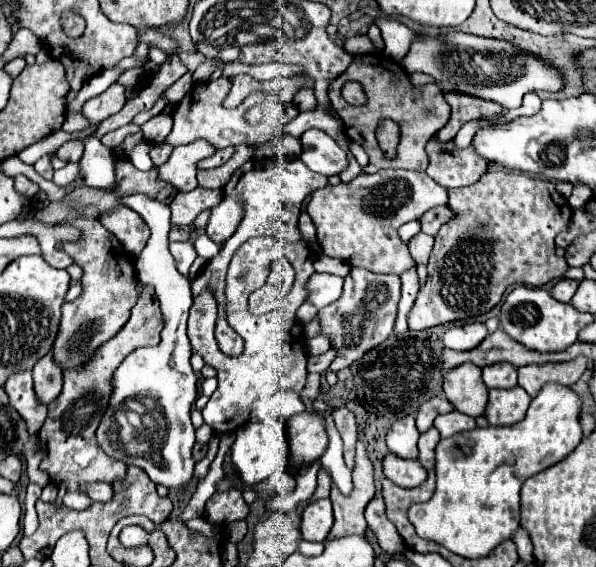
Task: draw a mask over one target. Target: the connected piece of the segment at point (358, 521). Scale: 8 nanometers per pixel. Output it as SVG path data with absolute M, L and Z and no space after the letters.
M357 441L357 465L353 469L353 491L349 495L341 495L341 491L331 485L331 503L335 513L335 525L329 533L329 539L341 535L365 535L367 523L363 511L375 495L375 481L373 481L373 463L365 451L363 441Z

